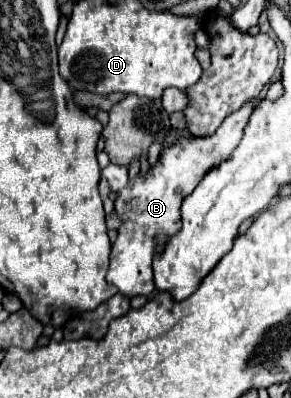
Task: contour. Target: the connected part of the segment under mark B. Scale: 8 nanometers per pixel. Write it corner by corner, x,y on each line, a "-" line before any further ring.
253,99
251,103
245,103
239,111
229,115
217,133
209,137
193,137
183,135
173,139
145,175
137,175
135,179
129,179
129,171
125,165
107,165
101,175
107,177
111,191
117,193
115,197
115,211
121,217
119,235
111,247
111,263
107,271
107,283
115,285
119,293
125,297
145,295
149,297
155,291
155,285
151,281
151,263
157,255
161,255
165,243
181,231
181,203
183,199
199,185
199,181
215,169
219,163
227,161
233,153
233,147
239,143
239,137
243,135
243,127
247,125
247,119
251,117
251,111
255,109
259,101

